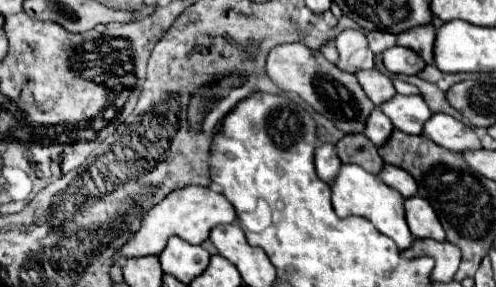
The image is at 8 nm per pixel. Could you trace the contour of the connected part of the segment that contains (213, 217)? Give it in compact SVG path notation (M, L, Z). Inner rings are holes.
M183 187L179 191L171 191L171 195L167 195L163 201L159 201L159 205L151 207L151 211L145 211L145 215L141 215L141 227L139 231L131 233L131 239L115 251L115 261L123 259L131 259L131 257L145 257L145 255L159 255L163 251L163 247L167 245L171 235L177 235L181 239L185 239L191 245L201 245L207 237L209 231L221 223L233 223L237 217L233 205L215 189L211 187Z

